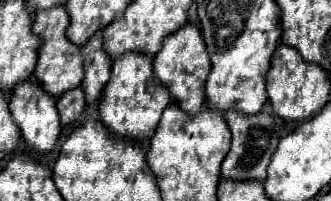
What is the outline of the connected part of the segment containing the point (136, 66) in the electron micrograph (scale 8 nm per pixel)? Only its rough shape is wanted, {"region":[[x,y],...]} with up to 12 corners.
{"region":[[122,54],[100,100],[112,136],[150,140],[172,102],[152,56]]}

